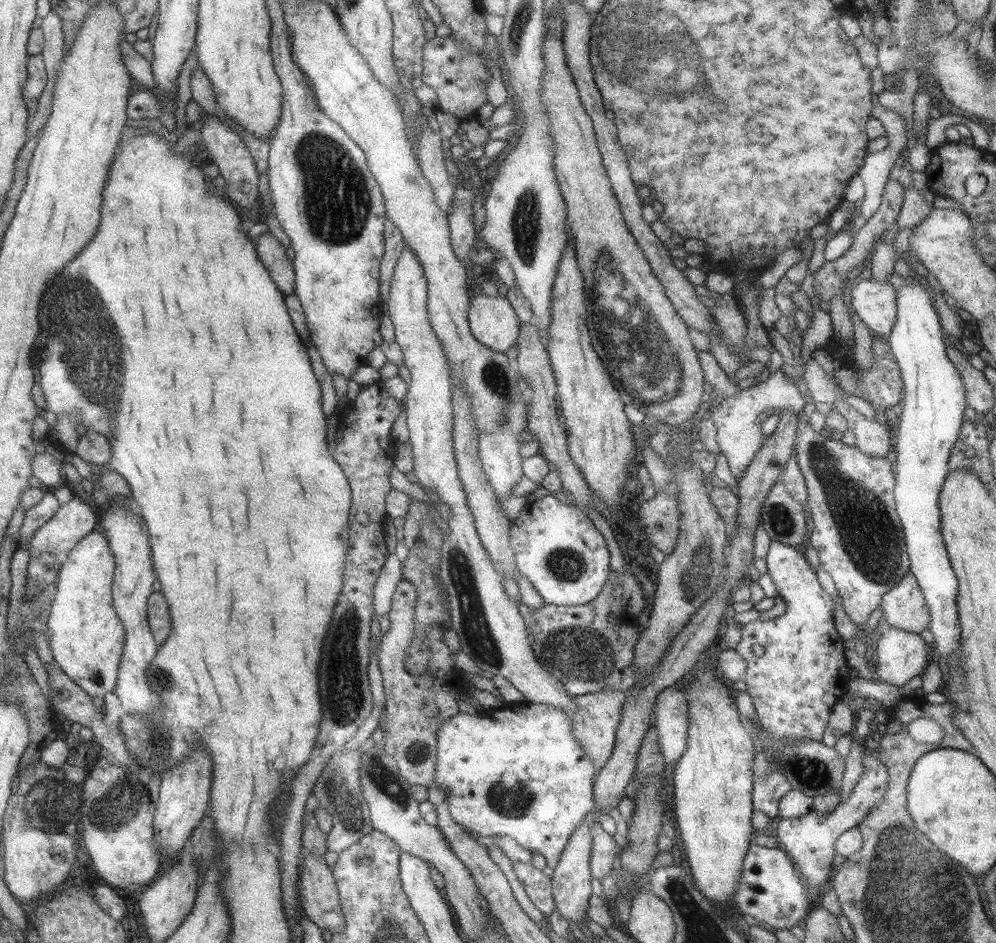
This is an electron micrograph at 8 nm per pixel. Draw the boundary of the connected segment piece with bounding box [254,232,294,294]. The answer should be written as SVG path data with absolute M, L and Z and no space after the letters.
M267 232L254 238L254 247L257 258L267 269L269 278L275 286L283 294L294 292L293 266L287 261L285 248L280 245L280 242Z

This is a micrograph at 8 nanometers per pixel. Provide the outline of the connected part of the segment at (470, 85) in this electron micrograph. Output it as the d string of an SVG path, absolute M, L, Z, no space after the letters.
M451 37L438 38L424 42L420 80L437 94L437 110L445 110L455 115L459 120L469 121L475 118L476 110L486 102L486 82L488 81L487 67L483 59L471 51L467 51L462 44L458 44Z

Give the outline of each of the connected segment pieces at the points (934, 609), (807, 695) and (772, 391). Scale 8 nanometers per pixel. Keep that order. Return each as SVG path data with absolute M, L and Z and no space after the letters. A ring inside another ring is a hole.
M914 275L905 281L905 285L896 291L896 317L890 333L885 338L889 343L897 366L900 370L904 388L901 404L896 415L895 451L891 455L895 466L895 485L893 486L894 504L897 517L902 524L903 540L910 560L910 573L915 577L923 593L930 621L928 629L934 636L940 658L948 665L948 656L958 647L957 579L950 565L950 560L941 537L940 509L938 497L947 477L947 459L955 439L958 437L966 406L965 389L961 377L953 363L945 355L942 327L936 308L933 305L932 293L924 280Z
M770 542L764 559L767 563L766 573L772 578L776 591L785 602L785 612L774 619L757 619L742 624L740 638L737 644L735 643L734 649L745 660L745 672L741 679L754 706L754 716L772 736L767 742L769 750L781 752L781 748L787 741L795 739L821 741L821 736L828 726L832 706L841 700L848 690L849 666L843 655L845 640L834 629L832 600L821 589L815 573L803 557L802 549L787 546L781 542ZM753 644L759 644L764 648L761 656L753 655L750 649Z
M779 368L773 373L766 374L757 385L739 390L734 396L722 398L716 402L710 418L716 426L715 440L719 454L723 454L726 458L731 477L736 483L735 490L737 490L737 481L743 477L743 473L747 469L747 464L753 460L760 446L764 443L757 416L767 408L776 411L791 409L798 414L802 411L805 403L806 400L801 397L795 382Z

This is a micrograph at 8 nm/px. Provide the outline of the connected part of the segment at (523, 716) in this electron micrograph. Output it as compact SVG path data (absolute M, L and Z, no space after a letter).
M525 702L523 708L513 707L511 704L492 709L490 711L478 712L475 715L467 715L459 711L455 716L449 717L437 730L437 760L434 772L434 784L439 787L446 796L451 818L468 830L471 834L478 836L510 836L515 842L530 850L544 856L546 866L553 868L558 863L563 847L568 841L570 832L583 820L583 817L594 809L592 797L591 778L596 775L596 766L591 757L585 756L581 743L572 733L570 718L561 709L551 705L535 704Z

